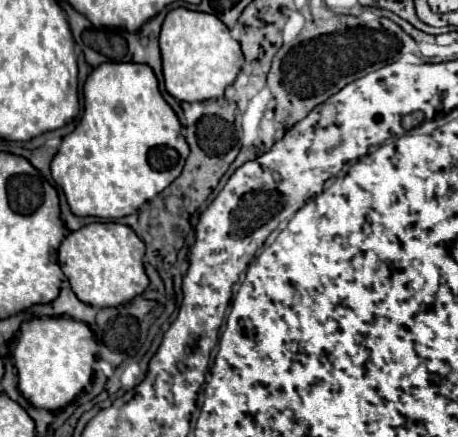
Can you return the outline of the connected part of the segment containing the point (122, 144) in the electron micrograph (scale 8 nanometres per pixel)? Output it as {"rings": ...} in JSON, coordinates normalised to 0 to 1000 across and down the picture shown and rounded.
{"rings":[[[227,142],[205,156],[183,192],[183,265],[175,284],[135,316],[114,362],[114,407],[140,435],[166,494],[266,499],[293,490],[314,462],[367,430],[402,389],[415,339],[397,311],[397,284],[345,206],[328,151],[297,142]]]}

